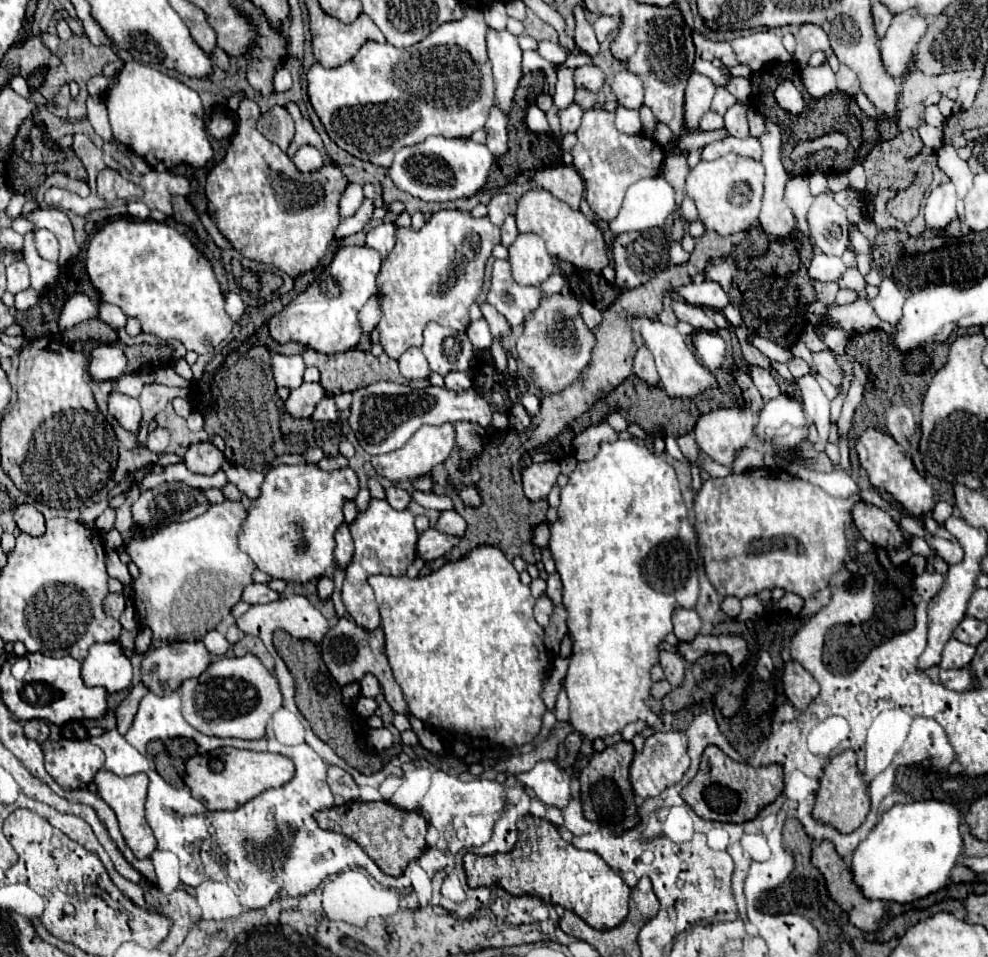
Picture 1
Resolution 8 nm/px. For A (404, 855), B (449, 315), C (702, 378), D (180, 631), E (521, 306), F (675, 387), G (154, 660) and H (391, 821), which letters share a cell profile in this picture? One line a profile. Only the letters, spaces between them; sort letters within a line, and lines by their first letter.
A H
B
C F
D
E
G

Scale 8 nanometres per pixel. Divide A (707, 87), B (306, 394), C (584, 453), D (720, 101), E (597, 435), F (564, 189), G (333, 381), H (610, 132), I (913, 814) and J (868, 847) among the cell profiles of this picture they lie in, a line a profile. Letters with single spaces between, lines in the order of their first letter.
A
B
C E
D
F
G
H
I J

